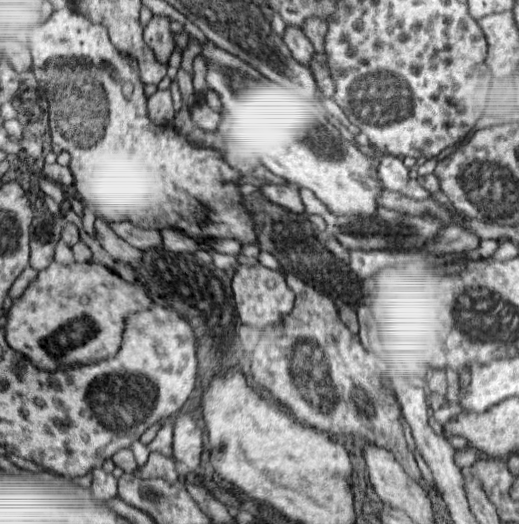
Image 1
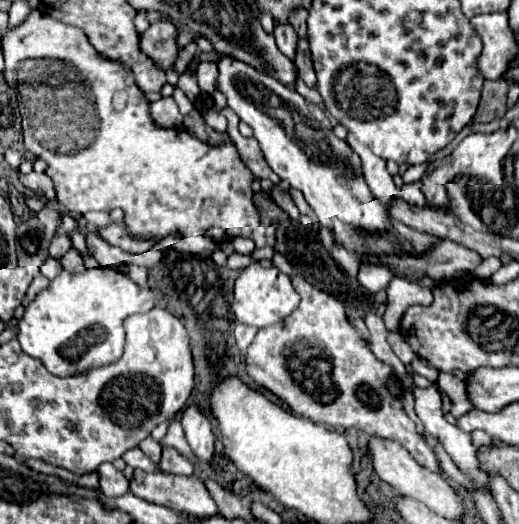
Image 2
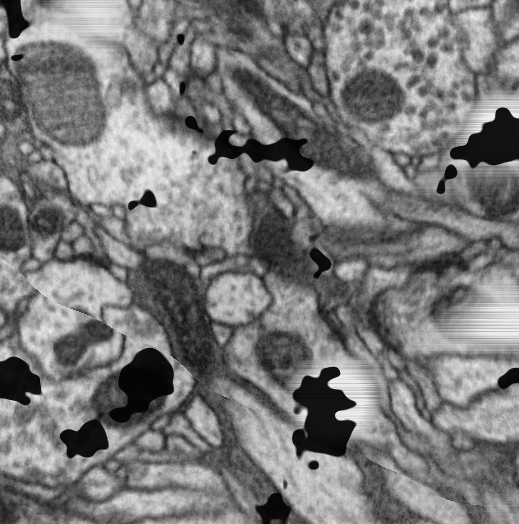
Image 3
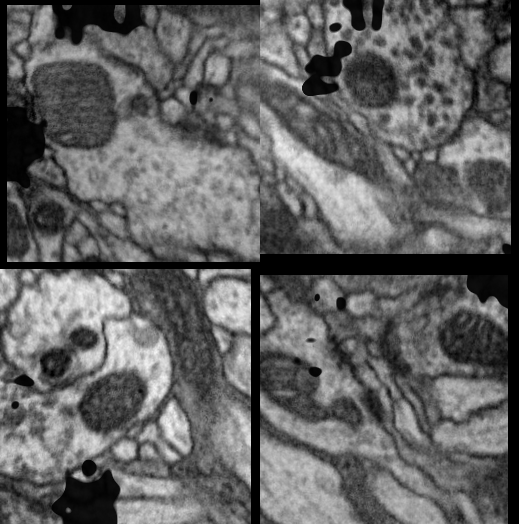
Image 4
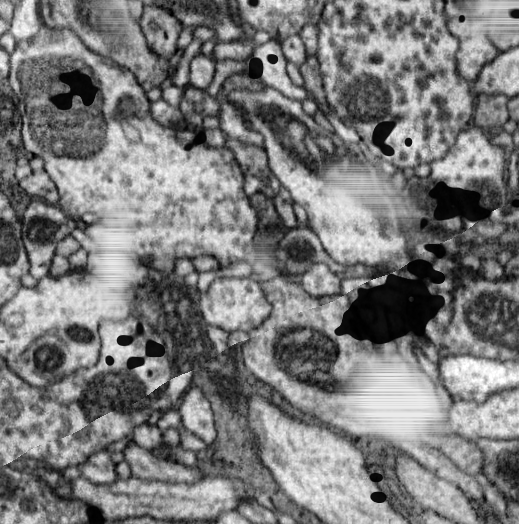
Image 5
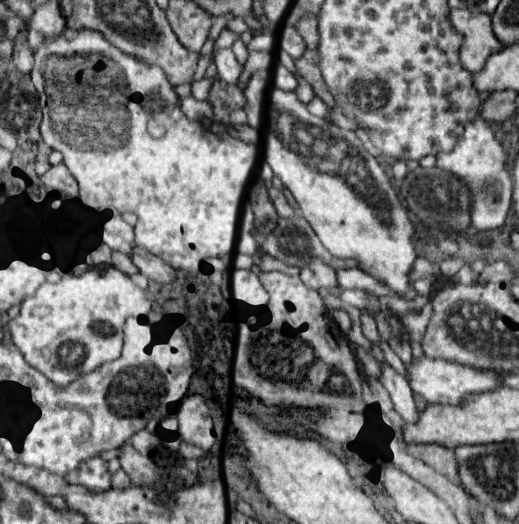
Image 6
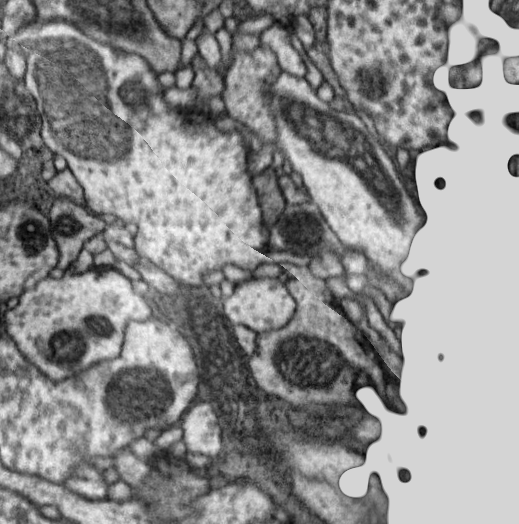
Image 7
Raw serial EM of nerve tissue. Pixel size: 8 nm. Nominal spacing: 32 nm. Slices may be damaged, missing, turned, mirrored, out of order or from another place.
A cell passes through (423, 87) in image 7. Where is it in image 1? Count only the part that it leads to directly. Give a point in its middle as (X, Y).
(410, 73)

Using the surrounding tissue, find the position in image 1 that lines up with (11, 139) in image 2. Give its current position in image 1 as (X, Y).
(37, 133)

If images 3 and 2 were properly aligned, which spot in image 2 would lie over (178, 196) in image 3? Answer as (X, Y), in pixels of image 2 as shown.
(185, 192)

